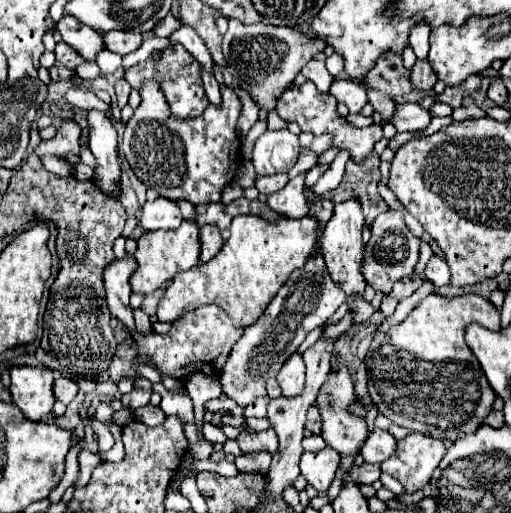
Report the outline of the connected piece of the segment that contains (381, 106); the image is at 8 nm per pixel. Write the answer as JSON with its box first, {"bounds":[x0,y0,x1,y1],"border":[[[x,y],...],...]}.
{"bounds":[366,88,396,122],"border":[[[366,88],[366,94],[368,94],[368,100],[374,106],[374,110],[382,114],[384,122],[388,122],[392,118],[392,114],[394,114],[394,106],[396,106],[392,102],[392,98],[390,96],[382,96],[380,92],[374,92],[374,88]]]}

